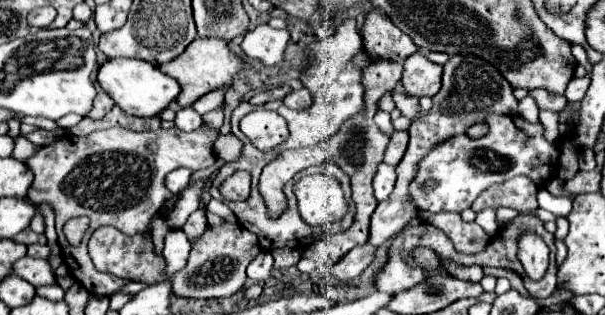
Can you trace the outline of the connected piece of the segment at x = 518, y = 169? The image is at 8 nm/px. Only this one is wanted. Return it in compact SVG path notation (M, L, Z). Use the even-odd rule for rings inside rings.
M488 115L486 117L488 133L482 139L470 139L466 135L452 137L440 143L434 151L430 151L420 167L416 179L410 183L410 197L418 205L418 209L428 209L432 213L440 211L464 211L474 199L486 191L490 185L504 183L512 177L524 175L536 187L544 187L552 177L546 177L554 165L554 175L558 171L560 143L550 143L544 137L542 123L530 123L518 115ZM426 181L434 181L438 185L424 187Z

